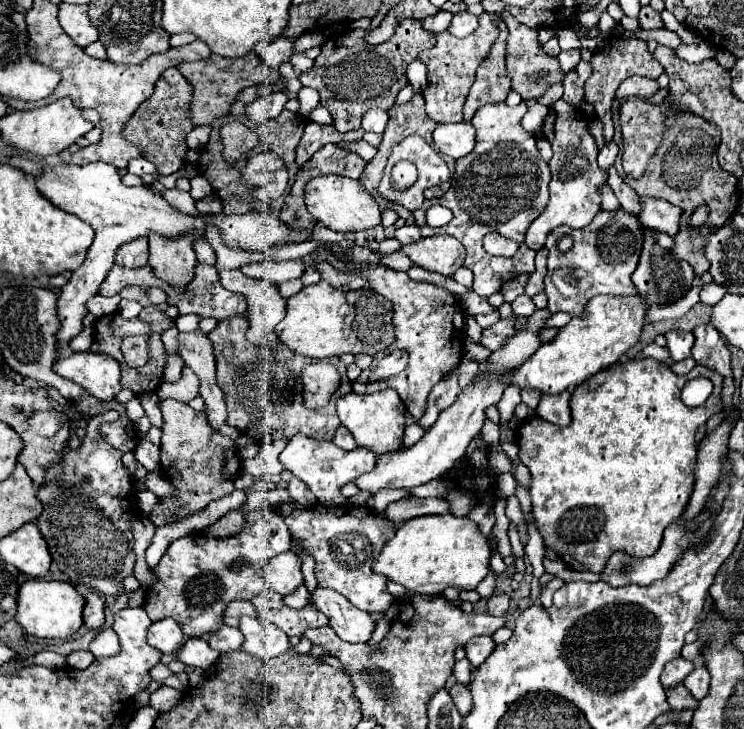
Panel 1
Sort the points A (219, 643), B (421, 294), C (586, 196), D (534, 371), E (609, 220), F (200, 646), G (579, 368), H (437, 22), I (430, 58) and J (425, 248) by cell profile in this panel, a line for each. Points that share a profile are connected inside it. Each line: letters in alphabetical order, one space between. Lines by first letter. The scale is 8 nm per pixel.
A
B
C
D G
E
F
H
I
J

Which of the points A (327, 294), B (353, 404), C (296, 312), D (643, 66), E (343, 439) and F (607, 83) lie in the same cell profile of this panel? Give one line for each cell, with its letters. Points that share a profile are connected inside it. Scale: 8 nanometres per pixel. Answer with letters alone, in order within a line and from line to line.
A C
B
D F
E

